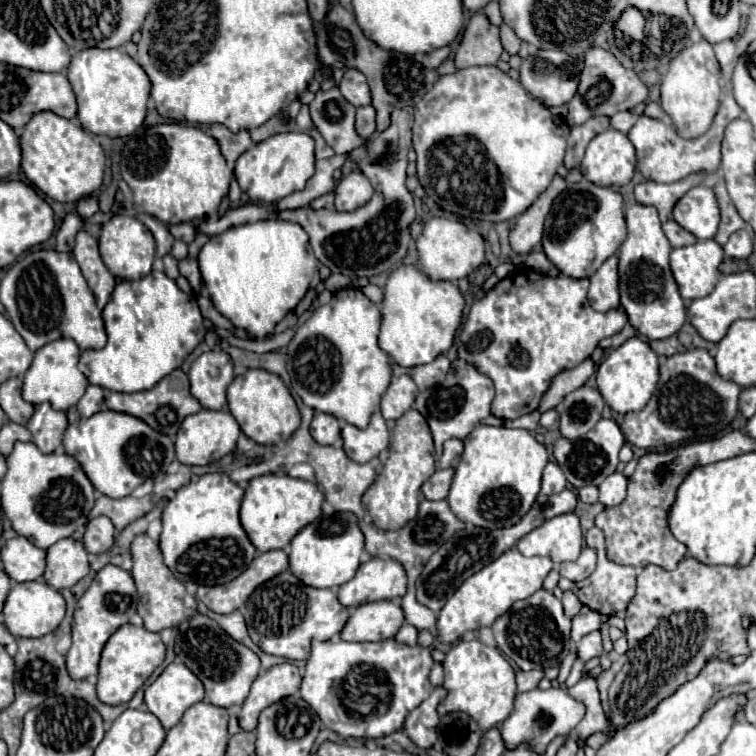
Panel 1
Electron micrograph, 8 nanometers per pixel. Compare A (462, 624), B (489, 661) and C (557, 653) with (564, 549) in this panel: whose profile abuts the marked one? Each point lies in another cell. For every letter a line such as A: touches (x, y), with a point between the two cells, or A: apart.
A: touches (535, 555)
B: apart
C: apart

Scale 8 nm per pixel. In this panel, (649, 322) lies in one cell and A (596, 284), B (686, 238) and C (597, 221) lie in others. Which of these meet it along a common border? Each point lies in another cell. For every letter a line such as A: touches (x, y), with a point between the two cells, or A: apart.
A: touches (618, 281)
B: touches (666, 237)
C: touches (626, 229)

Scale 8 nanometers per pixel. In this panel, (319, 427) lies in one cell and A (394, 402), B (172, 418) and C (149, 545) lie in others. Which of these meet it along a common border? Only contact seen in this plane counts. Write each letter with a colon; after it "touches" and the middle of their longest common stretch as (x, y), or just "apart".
A: apart
B: apart
C: apart

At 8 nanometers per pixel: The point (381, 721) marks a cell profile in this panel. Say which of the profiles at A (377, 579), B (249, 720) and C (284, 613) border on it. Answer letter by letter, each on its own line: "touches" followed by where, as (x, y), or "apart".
A: apart
B: touches (301, 680)
C: touches (318, 640)

